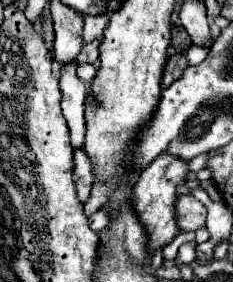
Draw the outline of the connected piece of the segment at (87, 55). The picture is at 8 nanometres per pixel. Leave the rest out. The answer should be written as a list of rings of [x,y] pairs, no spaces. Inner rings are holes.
[[[95,39],[83,47],[79,57],[77,58],[78,63],[90,63],[95,64],[99,59],[99,46],[101,41]]]

